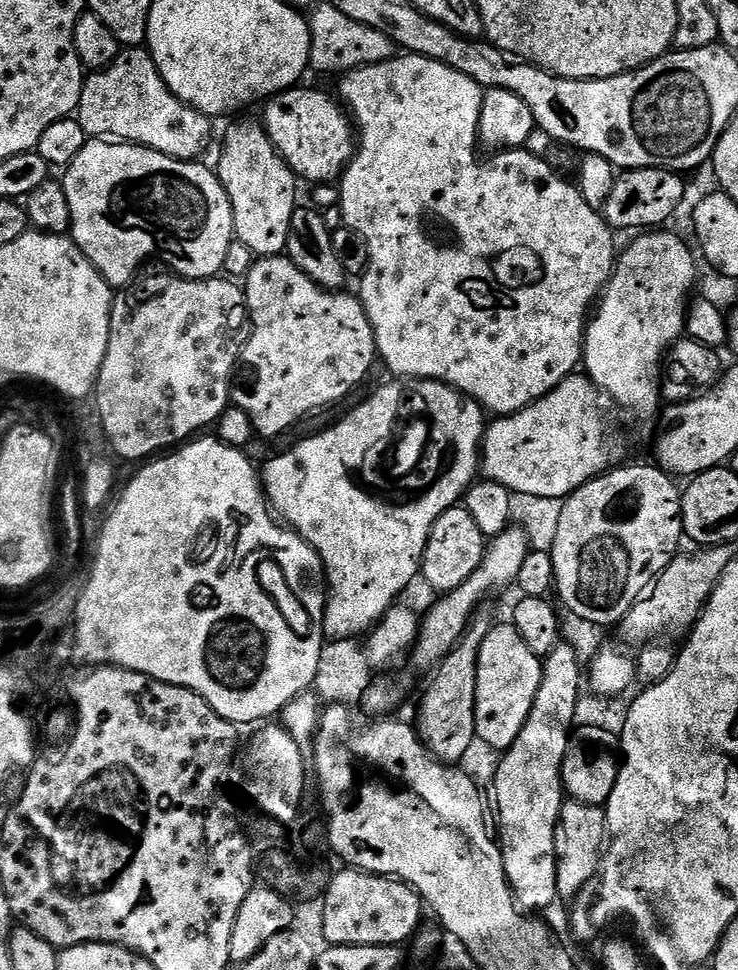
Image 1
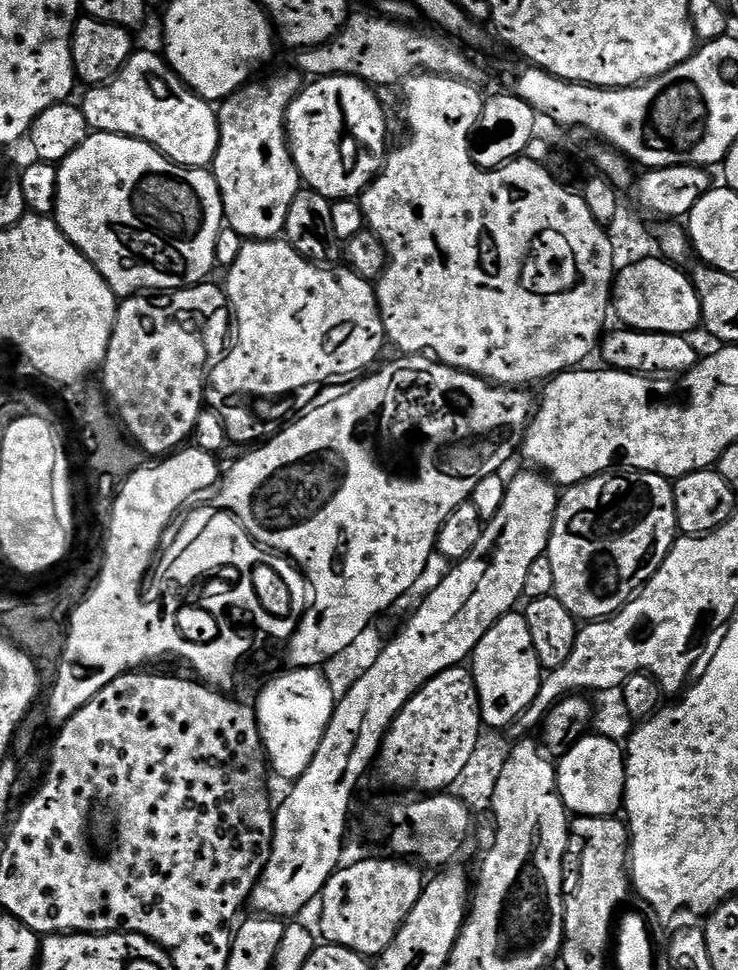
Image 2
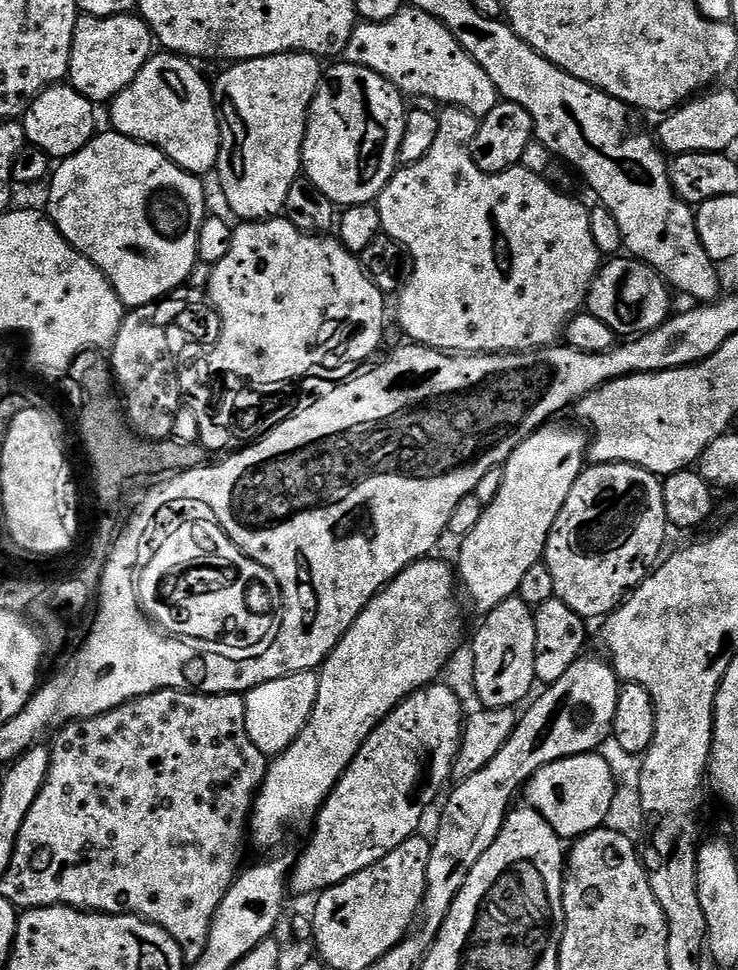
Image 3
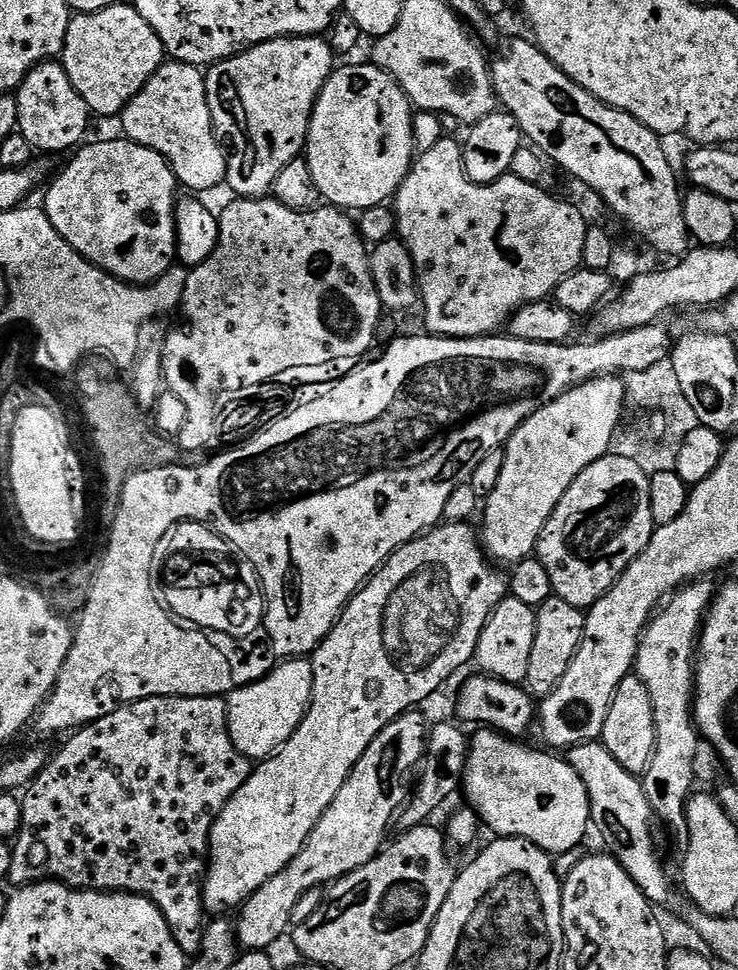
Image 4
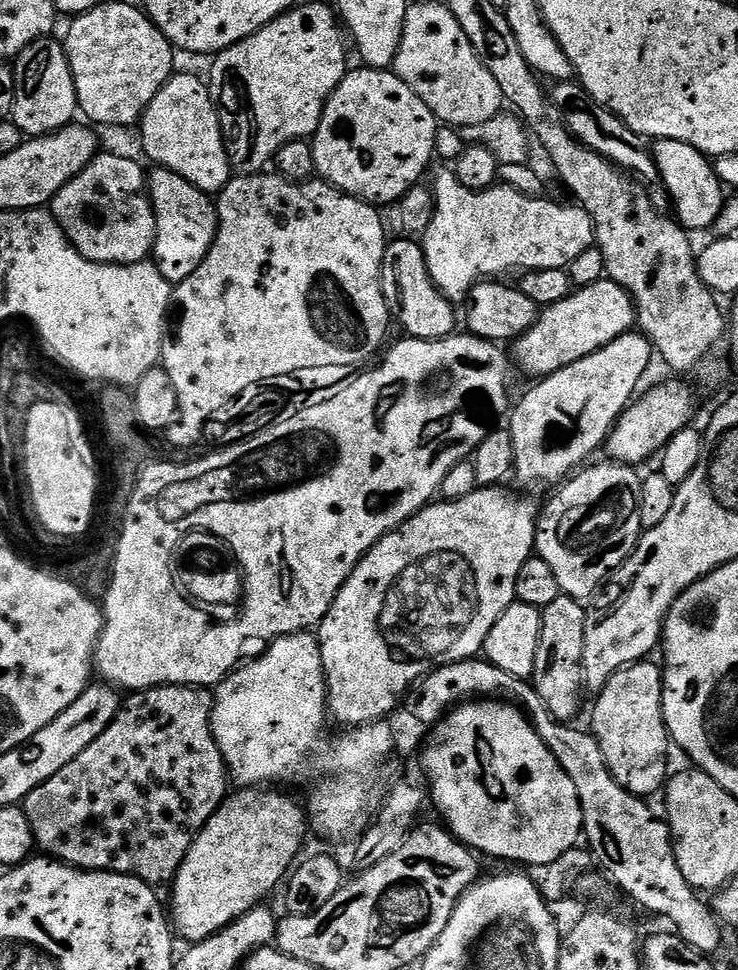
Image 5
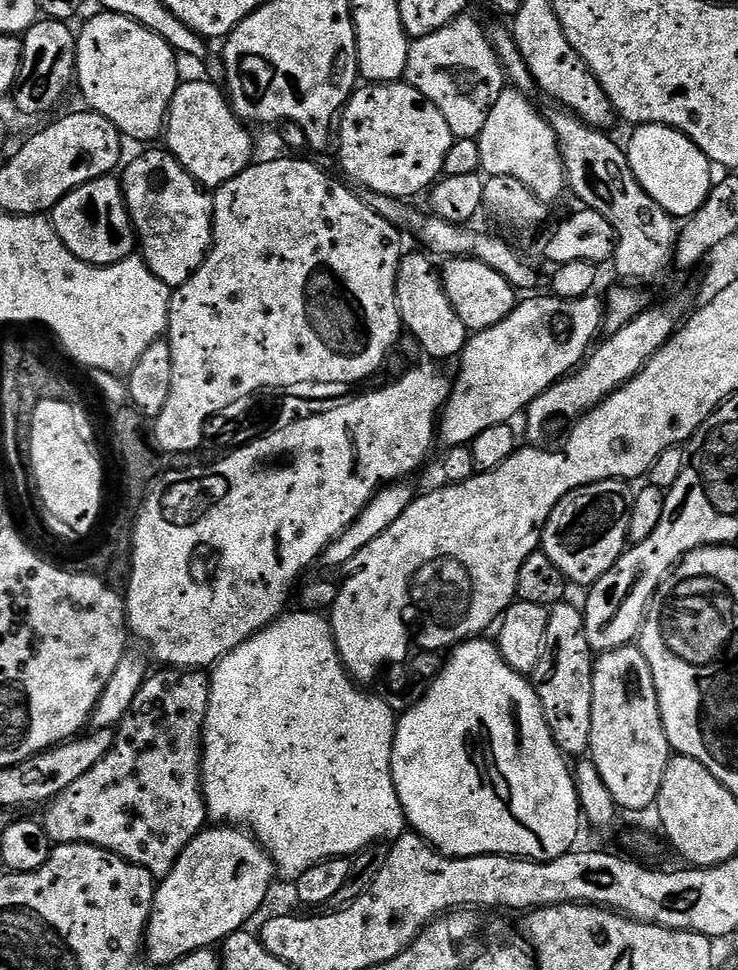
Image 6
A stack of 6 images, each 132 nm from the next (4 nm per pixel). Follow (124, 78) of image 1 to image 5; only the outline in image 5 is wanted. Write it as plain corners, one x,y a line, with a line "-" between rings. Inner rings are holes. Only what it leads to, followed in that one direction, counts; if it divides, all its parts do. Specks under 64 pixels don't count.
173,74
140,117
138,131
153,165
182,174
198,190
219,194
234,175
215,99
209,85
196,76

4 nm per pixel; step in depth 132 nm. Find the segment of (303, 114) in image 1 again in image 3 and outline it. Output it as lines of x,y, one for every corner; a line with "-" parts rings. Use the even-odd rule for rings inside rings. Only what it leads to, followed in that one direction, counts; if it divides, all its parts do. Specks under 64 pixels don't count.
347,62
333,64
336,65
329,72
327,69
323,73
320,88
308,111
302,172
337,206
370,204
379,197
381,190
391,182
392,175
398,170
406,100
389,80
374,74
374,70

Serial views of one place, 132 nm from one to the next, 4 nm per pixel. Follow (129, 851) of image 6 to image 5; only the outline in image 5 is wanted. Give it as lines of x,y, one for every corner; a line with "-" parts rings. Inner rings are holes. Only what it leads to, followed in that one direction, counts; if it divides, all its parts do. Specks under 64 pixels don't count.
162,684
155,688
133,691
129,696
132,697
121,703
120,713
108,723
106,730
102,730
102,734
98,734
98,738
94,738
94,742
90,742
90,746
86,746
86,750
82,750
82,754
78,754
74,762
70,762
70,766
62,766
62,770
58,770
54,778
39,784
23,800
22,807
34,830
36,848
44,851
41,853
45,857
58,860
62,864
71,864
74,868
83,868
89,872
124,872
128,876
137,876
154,889
163,890
176,879
194,838
203,830
208,819
220,809
221,804
229,795
230,773
222,758
222,750
218,750
218,742
212,733
214,696
209,689
193,688
187,684

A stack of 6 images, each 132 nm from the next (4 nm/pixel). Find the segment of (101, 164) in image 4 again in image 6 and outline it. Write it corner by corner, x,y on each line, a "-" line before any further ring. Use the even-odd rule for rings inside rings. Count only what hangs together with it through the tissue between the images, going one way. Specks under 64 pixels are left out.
115,175
100,176
63,196
52,209
50,219
58,238
62,238
64,245
87,264
117,264
137,251
136,229
132,227
132,219
124,205
121,181

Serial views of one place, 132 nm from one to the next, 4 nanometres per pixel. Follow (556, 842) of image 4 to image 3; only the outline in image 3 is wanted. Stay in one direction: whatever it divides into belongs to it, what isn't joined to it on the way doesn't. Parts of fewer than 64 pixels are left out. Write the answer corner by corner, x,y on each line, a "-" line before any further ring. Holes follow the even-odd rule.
596,752
584,756
571,756
558,762
550,762
534,773
523,789
527,807
550,822
550,826
565,842
575,842
580,837
609,823
612,803
616,800
616,776
608,760

